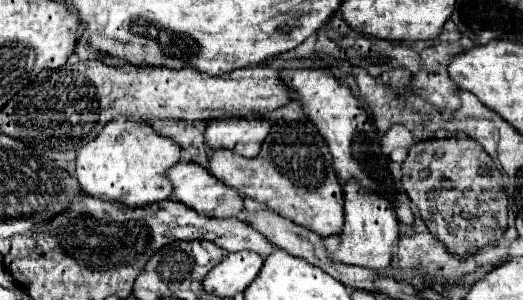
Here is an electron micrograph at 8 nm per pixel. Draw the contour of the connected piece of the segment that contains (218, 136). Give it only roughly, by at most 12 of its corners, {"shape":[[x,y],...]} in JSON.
{"shape":[[223,118],[207,124],[207,152],[259,154],[269,120]]}

